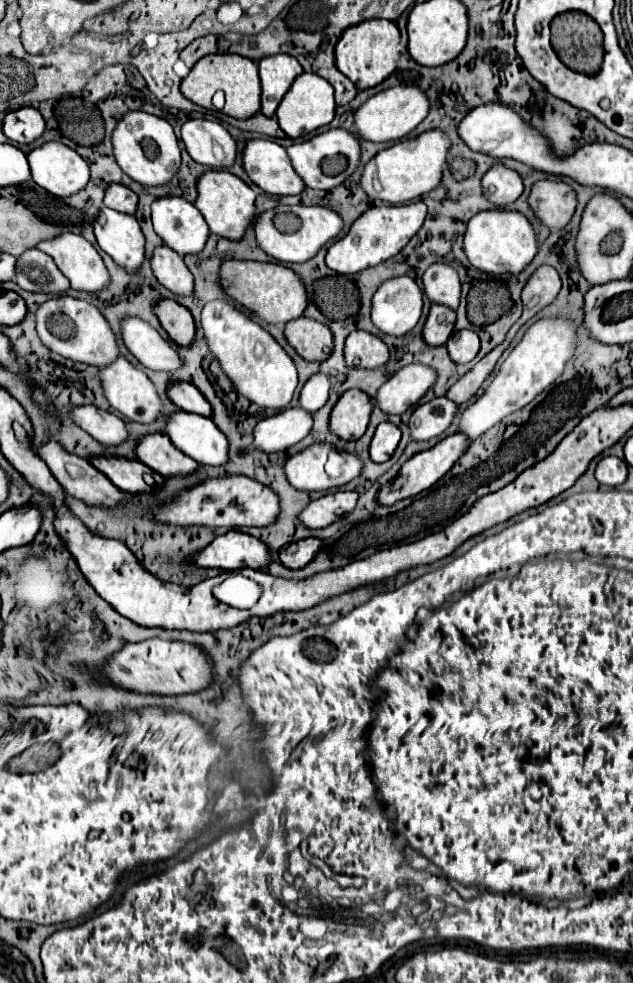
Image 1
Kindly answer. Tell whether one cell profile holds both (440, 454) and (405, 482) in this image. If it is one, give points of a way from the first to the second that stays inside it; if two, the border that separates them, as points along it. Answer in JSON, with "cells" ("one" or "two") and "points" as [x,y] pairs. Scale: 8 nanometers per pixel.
{"cells":"one","points":[[423,474]]}

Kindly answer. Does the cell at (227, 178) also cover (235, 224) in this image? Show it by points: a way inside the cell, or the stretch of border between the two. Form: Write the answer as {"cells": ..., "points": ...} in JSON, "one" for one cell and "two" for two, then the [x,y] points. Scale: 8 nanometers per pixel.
{"cells":"one","points":[[229,191]]}

